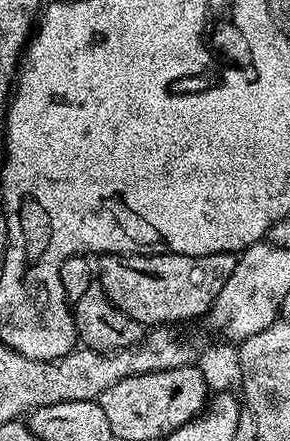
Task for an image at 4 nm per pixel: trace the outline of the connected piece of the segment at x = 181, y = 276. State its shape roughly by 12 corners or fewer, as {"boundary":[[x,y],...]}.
{"boundary":[[230,252],[104,254],[98,282],[145,326],[207,317]]}

